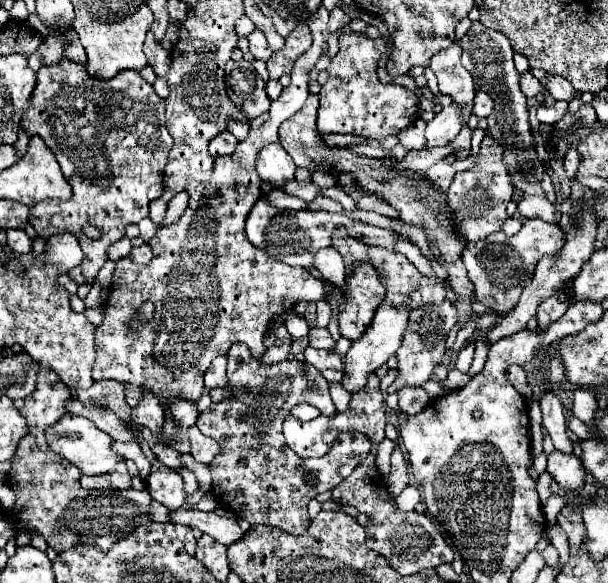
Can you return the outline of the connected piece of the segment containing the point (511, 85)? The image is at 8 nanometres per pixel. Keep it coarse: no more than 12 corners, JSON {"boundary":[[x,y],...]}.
{"boundary":[[472,23],[462,65],[490,93],[518,211],[556,223],[504,33]]}

